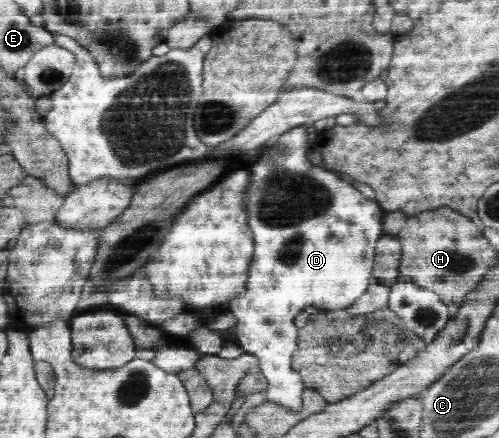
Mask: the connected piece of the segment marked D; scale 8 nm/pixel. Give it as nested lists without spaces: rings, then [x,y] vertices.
[[[304,127],[294,128],[278,139],[286,146],[287,154],[270,158],[270,161],[263,156],[249,165],[252,183],[247,193],[247,212],[250,227],[256,235],[256,251],[252,259],[248,291],[244,297],[231,303],[237,323],[229,329],[229,336],[247,350],[247,353],[258,358],[258,369],[267,380],[267,388],[264,390],[267,399],[289,407],[292,412],[299,412],[303,408],[302,395],[305,387],[291,366],[298,337],[295,315],[308,305],[341,309],[352,305],[366,291],[373,282],[377,240],[384,235],[382,221],[386,213],[378,202],[367,199],[359,189],[348,183],[348,179],[340,179],[340,175],[332,172],[316,170],[305,156],[307,148],[313,142],[307,140]]]

